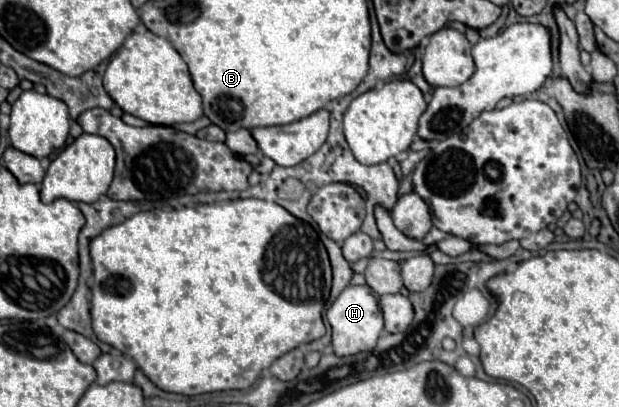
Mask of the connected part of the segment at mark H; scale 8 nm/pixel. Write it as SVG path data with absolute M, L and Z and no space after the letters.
M349 285L327 309L327 321L333 329L333 351L339 357L355 355L361 351L371 351L383 331L383 315L379 299L373 295L369 285Z

